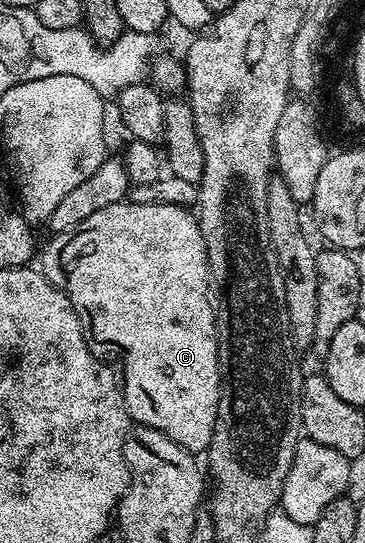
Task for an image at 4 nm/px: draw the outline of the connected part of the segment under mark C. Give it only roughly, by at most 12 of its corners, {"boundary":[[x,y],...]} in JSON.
{"boundary":[[121,202],[45,278],[129,421],[204,454],[220,401],[200,221]]}

